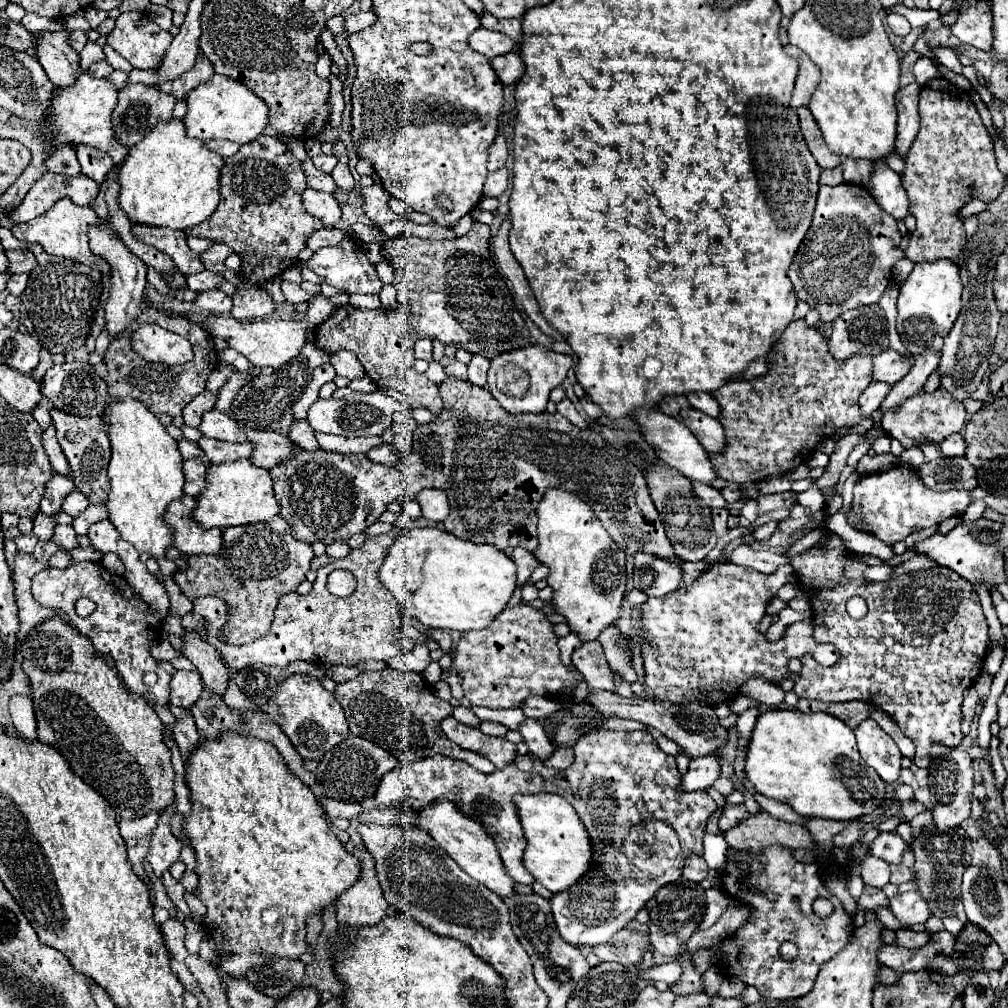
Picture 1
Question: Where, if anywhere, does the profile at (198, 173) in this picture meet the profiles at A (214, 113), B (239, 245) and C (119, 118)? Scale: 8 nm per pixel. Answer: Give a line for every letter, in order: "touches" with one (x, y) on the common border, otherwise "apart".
A: touches (188, 134)
B: touches (218, 202)
C: touches (151, 131)

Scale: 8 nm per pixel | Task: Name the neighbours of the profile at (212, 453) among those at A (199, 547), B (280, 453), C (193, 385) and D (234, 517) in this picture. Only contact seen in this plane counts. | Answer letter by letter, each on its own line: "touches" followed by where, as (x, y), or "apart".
A: apart
B: touches (254, 447)
C: apart
D: touches (230, 462)

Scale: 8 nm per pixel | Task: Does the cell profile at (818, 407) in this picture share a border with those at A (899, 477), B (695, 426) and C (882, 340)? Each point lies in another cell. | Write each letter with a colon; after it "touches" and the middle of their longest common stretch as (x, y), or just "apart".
A: apart
B: touches (725, 438)
C: touches (847, 357)

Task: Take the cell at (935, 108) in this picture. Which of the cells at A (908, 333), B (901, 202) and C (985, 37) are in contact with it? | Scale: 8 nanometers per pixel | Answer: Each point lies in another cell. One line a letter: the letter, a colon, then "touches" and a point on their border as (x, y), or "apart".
A: touches (936, 260)
B: touches (906, 192)
C: apart

